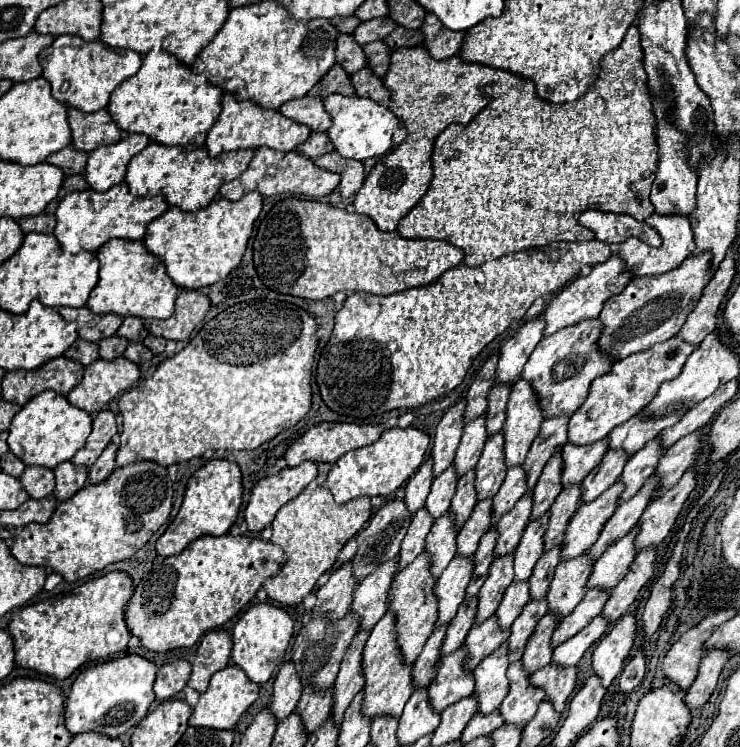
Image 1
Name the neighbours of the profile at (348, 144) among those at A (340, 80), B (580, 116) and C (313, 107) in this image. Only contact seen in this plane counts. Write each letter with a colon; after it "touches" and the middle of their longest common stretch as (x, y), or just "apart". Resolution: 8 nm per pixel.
A: touches (339, 93)
B: touches (395, 115)
C: touches (328, 113)

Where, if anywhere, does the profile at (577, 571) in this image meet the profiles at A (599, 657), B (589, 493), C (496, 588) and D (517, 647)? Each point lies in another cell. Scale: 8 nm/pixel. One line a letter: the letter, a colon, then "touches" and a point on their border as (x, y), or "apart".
A: apart
B: apart
C: apart
D: touches (547, 604)

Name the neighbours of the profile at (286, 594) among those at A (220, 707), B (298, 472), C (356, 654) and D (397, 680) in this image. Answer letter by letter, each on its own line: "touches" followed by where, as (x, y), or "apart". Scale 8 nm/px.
A: apart
B: touches (288, 501)
C: apart
D: apart

